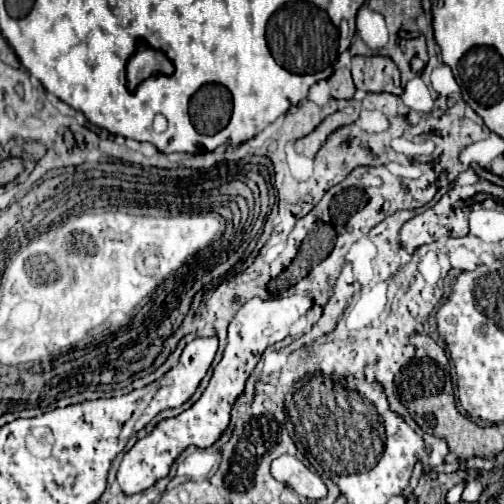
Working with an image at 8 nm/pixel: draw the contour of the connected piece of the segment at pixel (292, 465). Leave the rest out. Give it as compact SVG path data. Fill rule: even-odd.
M282 455L272 463L272 477L292 487L298 495L306 497L308 501L318 501L328 495L328 489L320 475L304 465L298 457Z

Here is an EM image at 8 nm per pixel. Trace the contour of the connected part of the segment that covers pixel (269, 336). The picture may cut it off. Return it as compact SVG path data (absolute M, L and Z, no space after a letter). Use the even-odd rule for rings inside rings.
M296 293L290 297L254 297L246 301L240 311L234 315L230 327L228 327L228 345L224 351L222 361L214 369L214 375L202 393L202 397L184 413L180 413L174 419L166 419L156 425L156 429L146 435L144 439L138 439L134 447L124 455L120 469L118 469L118 483L120 489L126 495L136 495L152 487L156 481L166 477L170 473L172 463L178 459L178 455L188 449L190 445L198 449L208 449L212 447L222 433L230 425L230 413L236 401L244 395L244 385L260 361L260 355L264 353L266 347L286 339L290 335L292 321L298 321L306 317L306 313L312 309L314 301L308 293Z

